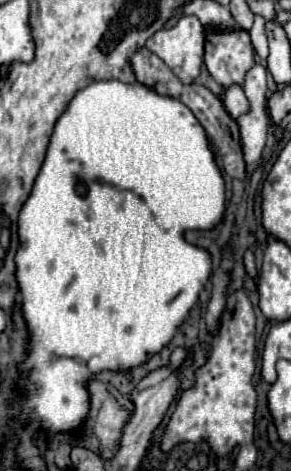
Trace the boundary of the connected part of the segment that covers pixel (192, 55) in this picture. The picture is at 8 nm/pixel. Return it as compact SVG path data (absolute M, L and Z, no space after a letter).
M181 16L171 28L155 32L147 40L147 48L155 52L181 82L195 82L203 66L203 46L205 28L195 16Z

